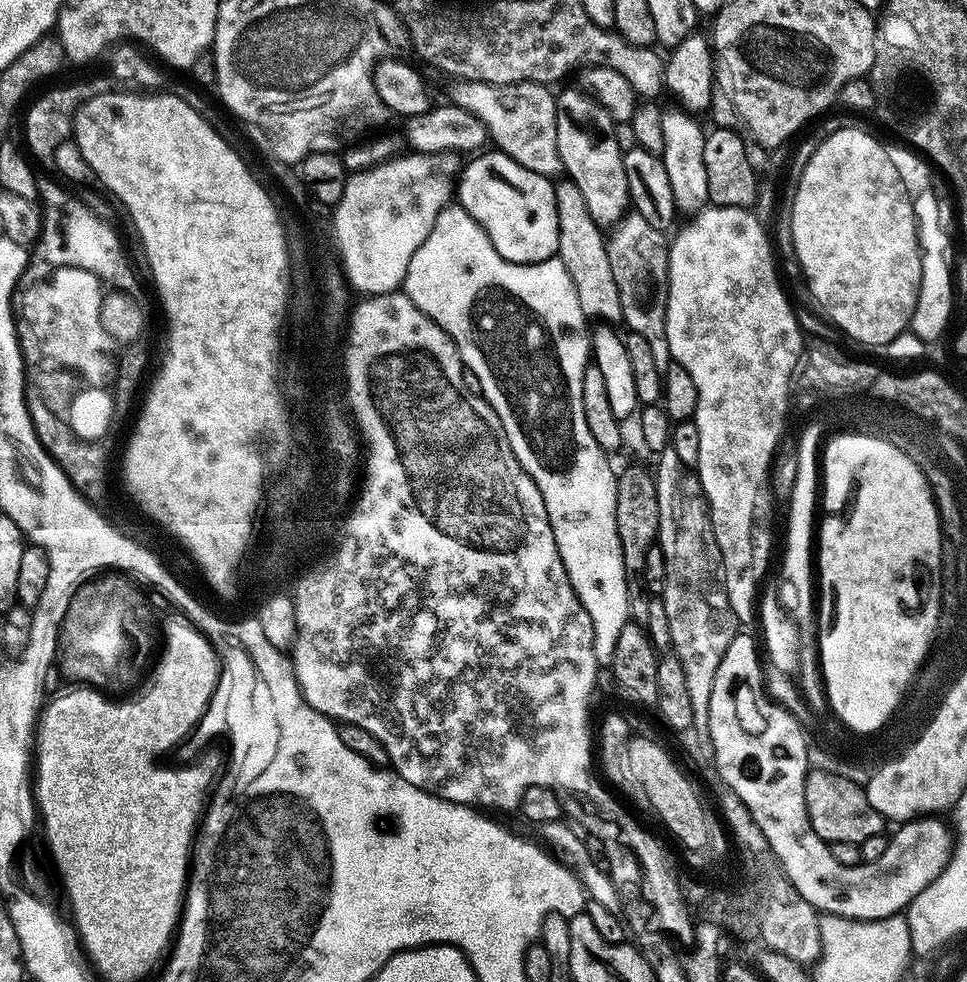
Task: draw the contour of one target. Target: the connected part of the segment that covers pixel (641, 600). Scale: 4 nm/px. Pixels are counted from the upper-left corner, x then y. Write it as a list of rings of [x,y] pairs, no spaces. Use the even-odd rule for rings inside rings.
[[[628,464],[619,469],[616,477],[616,505],[614,506],[614,522],[618,526],[618,542],[622,542],[622,566],[626,566],[626,586],[628,587],[628,611],[635,623],[646,622],[646,610],[649,597],[644,586],[646,570],[646,554],[650,554],[650,546],[657,543],[660,534],[658,522],[658,490],[656,478],[640,464]]]

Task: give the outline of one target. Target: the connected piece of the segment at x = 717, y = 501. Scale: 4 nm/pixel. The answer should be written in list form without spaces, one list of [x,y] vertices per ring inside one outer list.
[[[709,206],[695,213],[689,219],[692,220],[689,224],[679,225],[680,233],[676,237],[673,235],[668,245],[668,305],[666,306],[666,342],[670,346],[672,360],[680,364],[682,370],[690,374],[690,378],[694,378],[694,386],[698,389],[698,410],[694,417],[698,426],[698,462],[694,471],[700,477],[704,498],[708,502],[708,517],[714,530],[714,542],[718,542],[718,550],[722,550],[726,594],[730,598],[730,606],[734,610],[737,621],[744,626],[748,626],[752,619],[754,621],[757,619],[758,593],[761,591],[760,579],[768,568],[767,550],[756,548],[755,538],[757,537],[751,527],[751,518],[754,515],[752,502],[755,500],[756,487],[760,483],[760,477],[763,476],[764,466],[772,462],[768,452],[772,451],[772,445],[775,444],[776,435],[780,430],[781,413],[784,412],[785,384],[787,384],[789,368],[792,368],[793,360],[796,359],[799,337],[802,333],[802,326],[796,321],[796,312],[792,309],[793,301],[785,286],[783,288],[780,285],[781,273],[778,271],[778,260],[776,262],[772,257],[772,244],[768,241],[768,236],[754,213],[755,211],[747,208]]]

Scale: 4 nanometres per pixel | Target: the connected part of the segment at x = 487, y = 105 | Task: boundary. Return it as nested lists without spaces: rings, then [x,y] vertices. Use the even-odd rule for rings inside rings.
[[[476,82],[476,117],[486,126],[491,143],[514,158],[518,166],[526,166],[526,170],[549,178],[561,175],[556,96],[549,85]]]

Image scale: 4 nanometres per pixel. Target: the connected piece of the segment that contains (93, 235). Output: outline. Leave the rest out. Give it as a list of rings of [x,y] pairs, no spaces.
[[[44,174],[36,177],[36,191],[41,209],[40,238],[36,243],[36,251],[50,267],[86,269],[101,281],[114,286],[131,275],[130,258],[126,252],[124,254],[119,236],[84,201]]]

